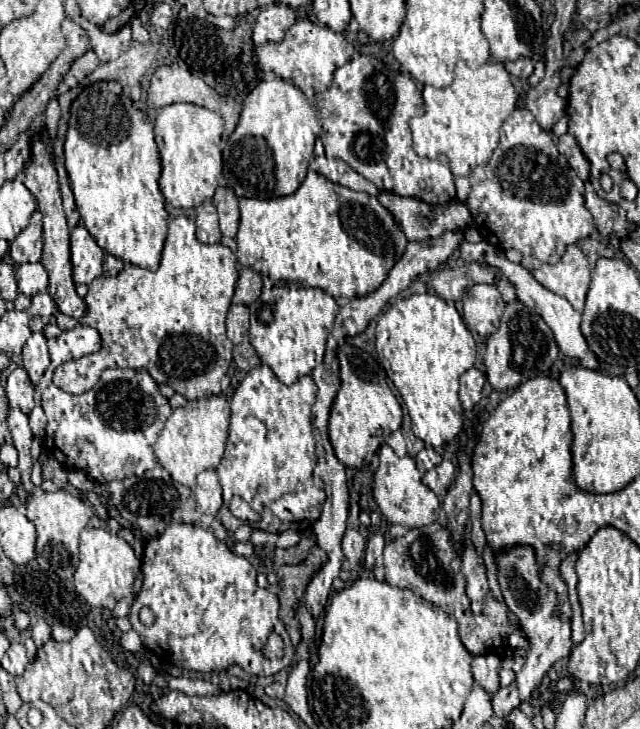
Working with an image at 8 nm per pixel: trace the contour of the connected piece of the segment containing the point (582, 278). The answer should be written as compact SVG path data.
M569 245L557 265L541 263L531 255L523 257L521 265L527 267L527 271L531 271L531 275L543 283L543 287L555 291L555 295L563 295L575 307L575 311L583 311L591 281L591 269L585 253L577 245Z

